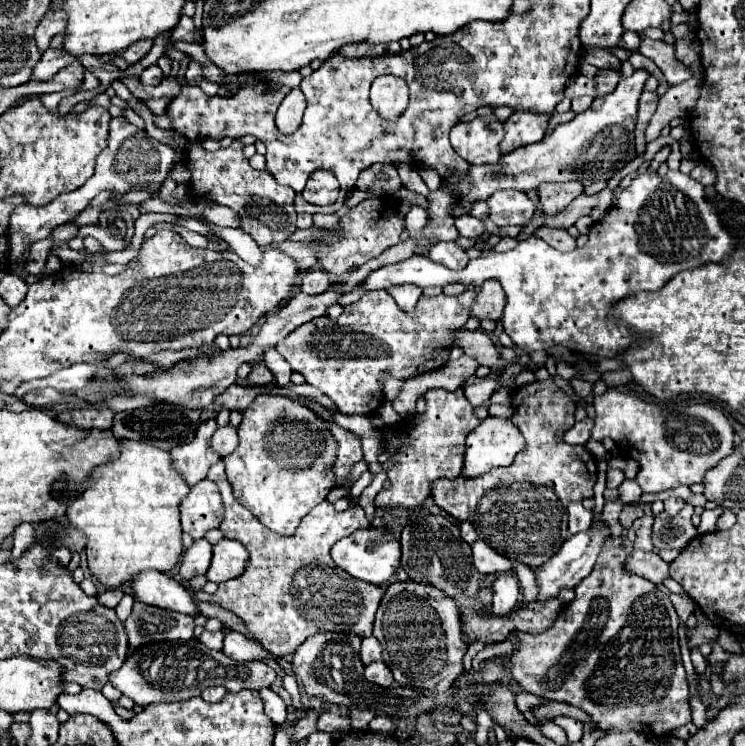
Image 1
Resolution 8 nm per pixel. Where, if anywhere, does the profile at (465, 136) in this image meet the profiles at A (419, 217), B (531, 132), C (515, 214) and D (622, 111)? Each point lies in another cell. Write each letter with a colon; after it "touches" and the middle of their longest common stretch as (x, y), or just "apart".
A: apart
B: touches (502, 139)
C: apart
D: touches (487, 164)

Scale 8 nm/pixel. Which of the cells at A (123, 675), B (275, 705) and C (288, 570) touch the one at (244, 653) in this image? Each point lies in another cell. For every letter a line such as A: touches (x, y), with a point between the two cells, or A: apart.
A: touches (239, 661)
B: apart
C: touches (266, 650)

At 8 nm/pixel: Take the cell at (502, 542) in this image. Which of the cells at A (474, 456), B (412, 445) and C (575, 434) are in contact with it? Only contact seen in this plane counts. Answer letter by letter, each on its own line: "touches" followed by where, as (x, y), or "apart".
A: touches (502, 466)
B: touches (440, 478)
C: touches (571, 443)

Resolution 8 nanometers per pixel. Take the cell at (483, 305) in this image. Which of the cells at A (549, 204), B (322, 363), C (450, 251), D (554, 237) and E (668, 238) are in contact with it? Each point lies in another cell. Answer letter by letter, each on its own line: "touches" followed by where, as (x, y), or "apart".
A: apart
B: touches (470, 305)
C: apart
D: apart
E: touches (503, 293)

